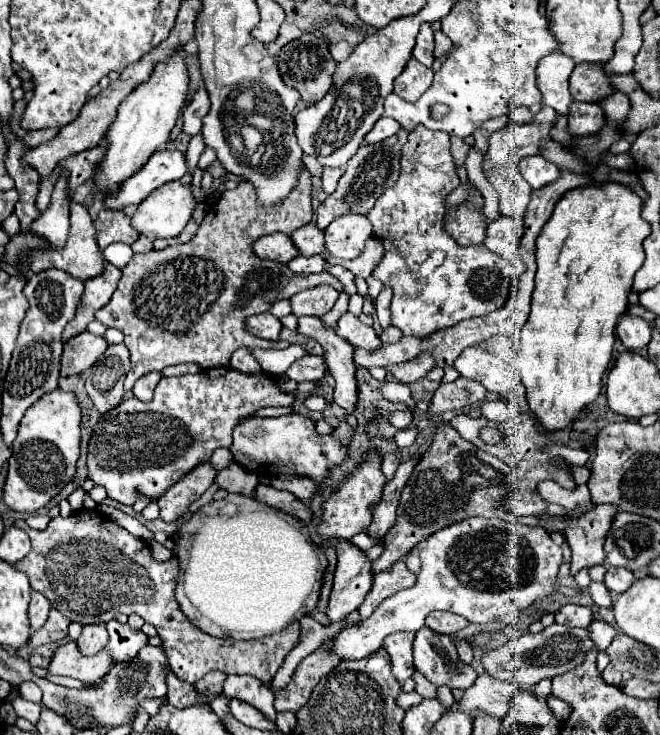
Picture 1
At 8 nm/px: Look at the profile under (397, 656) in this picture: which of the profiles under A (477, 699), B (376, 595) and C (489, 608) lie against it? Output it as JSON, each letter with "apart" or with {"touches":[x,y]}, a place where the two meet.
{"A":"apart","B":"apart","C":{"touches":[395,632]}}

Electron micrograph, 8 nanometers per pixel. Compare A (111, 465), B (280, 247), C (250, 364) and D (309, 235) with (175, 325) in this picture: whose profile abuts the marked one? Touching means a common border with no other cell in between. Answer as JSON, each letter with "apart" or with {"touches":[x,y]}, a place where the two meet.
{"A":{"touches":[215,367]},"B":{"touches":[262,257]},"C":{"touches":[236,350]},"D":{"touches":[300,226]}}

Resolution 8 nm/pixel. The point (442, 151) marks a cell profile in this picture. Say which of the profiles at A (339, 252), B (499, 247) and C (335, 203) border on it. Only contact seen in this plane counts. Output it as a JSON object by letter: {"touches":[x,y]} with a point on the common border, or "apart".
{"A":{"touches":[370,223]},"B":{"touches":[493,251]},"C":{"touches":[397,177]}}

